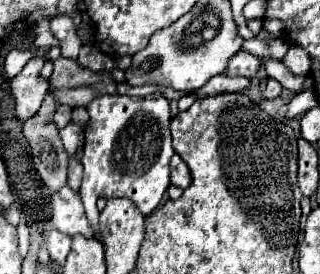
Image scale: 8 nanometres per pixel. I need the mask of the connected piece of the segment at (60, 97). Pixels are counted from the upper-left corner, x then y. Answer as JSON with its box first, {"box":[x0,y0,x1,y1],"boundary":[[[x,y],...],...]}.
{"box":[50,58,116,108],"boundary":[[[58,58],[54,60],[50,90],[58,104],[76,108],[78,94],[80,94],[80,106],[88,106],[88,102],[94,100],[92,96],[116,94],[116,82],[108,74],[98,74],[98,72],[80,68],[76,60]]]}

